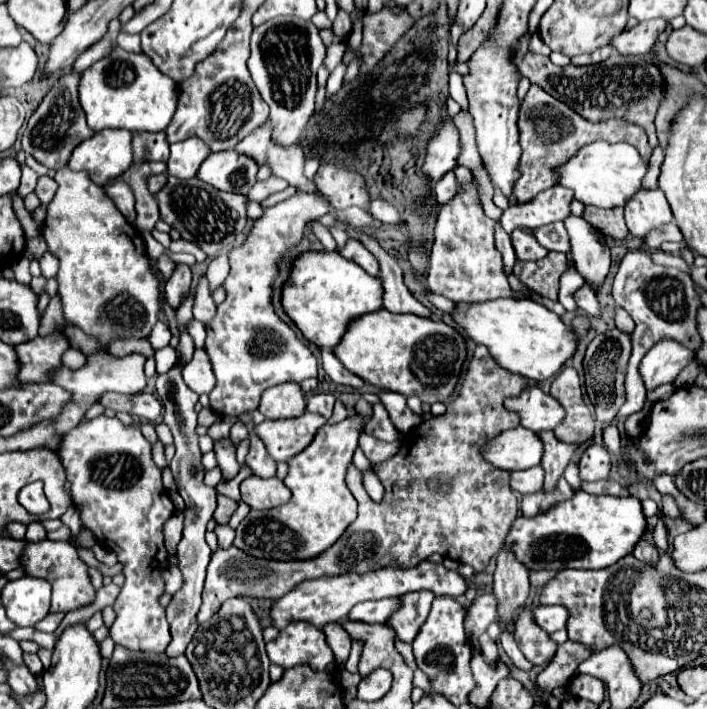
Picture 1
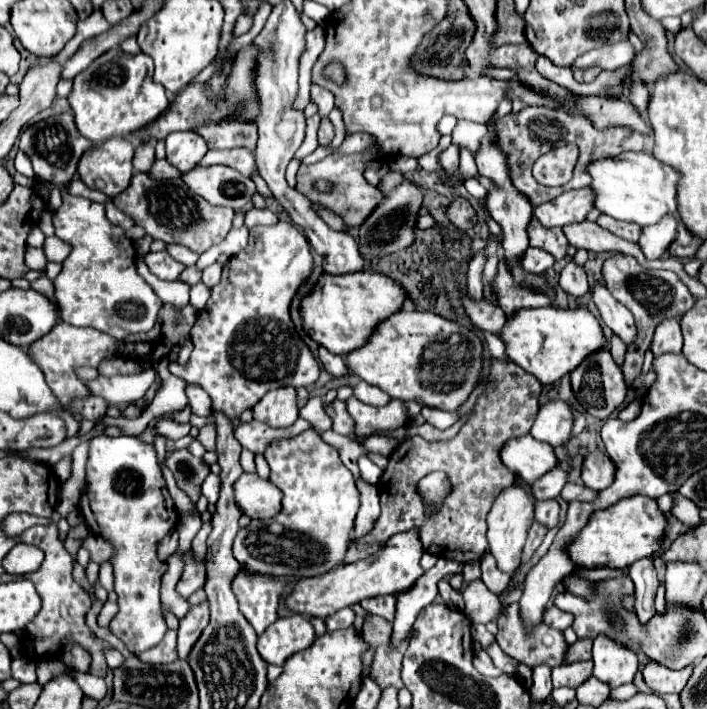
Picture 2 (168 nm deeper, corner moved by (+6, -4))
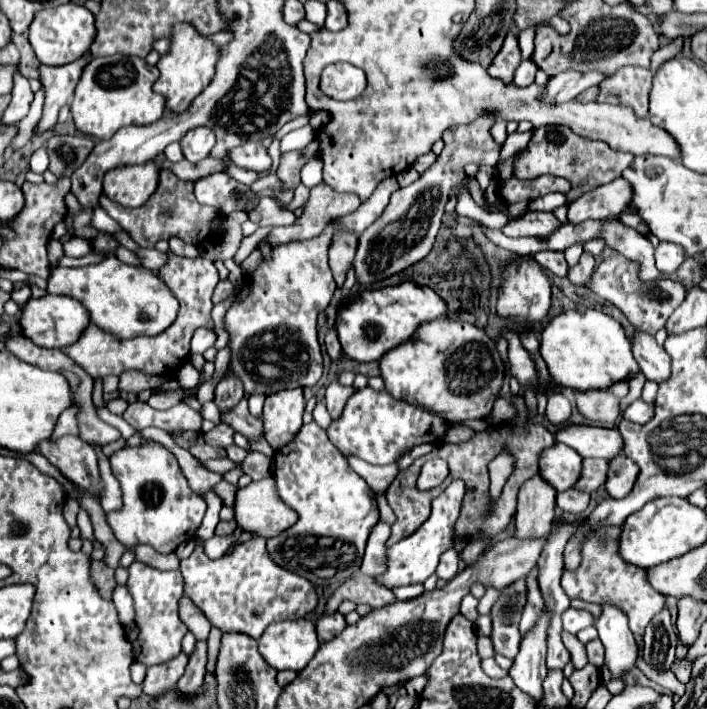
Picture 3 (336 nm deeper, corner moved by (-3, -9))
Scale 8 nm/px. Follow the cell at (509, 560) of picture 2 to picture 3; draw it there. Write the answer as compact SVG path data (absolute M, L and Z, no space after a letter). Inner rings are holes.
M539 472L521 486L515 514L515 536L531 538L551 532L555 518L555 494L557 490L543 480Z

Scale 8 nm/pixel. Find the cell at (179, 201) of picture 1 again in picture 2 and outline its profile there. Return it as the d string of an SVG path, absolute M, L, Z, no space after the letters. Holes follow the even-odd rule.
M136 173L124 193L112 199L114 205L126 211L136 225L144 227L148 235L164 243L178 243L194 253L204 253L212 245L218 245L232 227L234 209L210 205L206 199L198 197L188 189L188 185L178 179L150 179L148 173Z

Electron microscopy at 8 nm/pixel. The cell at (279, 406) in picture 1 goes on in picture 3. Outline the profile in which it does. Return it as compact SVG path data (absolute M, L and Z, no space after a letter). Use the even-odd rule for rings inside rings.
M303 388L279 390L267 396L261 418L265 426L265 438L273 450L279 450L279 446L285 446L291 442L291 438L295 438L301 428L303 410Z

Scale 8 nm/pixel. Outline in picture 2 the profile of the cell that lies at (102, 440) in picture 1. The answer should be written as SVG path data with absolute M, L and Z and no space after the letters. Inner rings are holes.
M100 435L90 439L80 511L86 513L82 517L90 531L102 535L114 547L110 563L116 579L118 613L110 621L110 631L130 653L140 655L156 647L168 629L160 611L160 579L166 565L158 559L156 547L178 523L174 501L166 489L154 447L126 435Z

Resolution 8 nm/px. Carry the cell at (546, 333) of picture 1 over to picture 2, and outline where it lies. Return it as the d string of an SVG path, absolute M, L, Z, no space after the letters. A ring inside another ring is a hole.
M520 309L506 319L500 339L506 349L506 357L520 365L526 373L532 373L542 385L556 383L566 373L574 371L580 361L590 355L594 349L604 345L604 335L598 319L586 309Z

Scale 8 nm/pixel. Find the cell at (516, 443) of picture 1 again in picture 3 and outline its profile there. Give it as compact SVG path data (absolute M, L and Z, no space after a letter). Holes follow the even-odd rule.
M553 444L541 454L539 460L539 470L543 478L555 488L555 490L567 490L573 488L575 482L579 480L581 468L583 468L583 458L569 446L565 444Z

